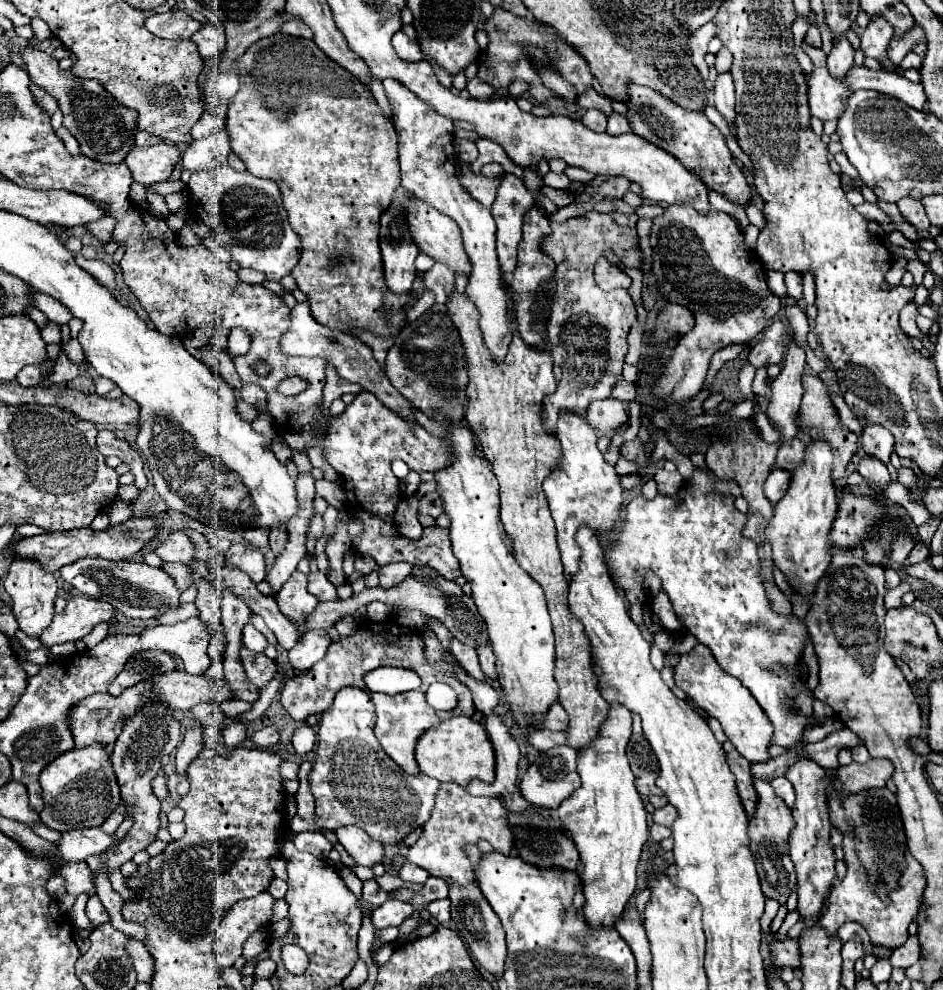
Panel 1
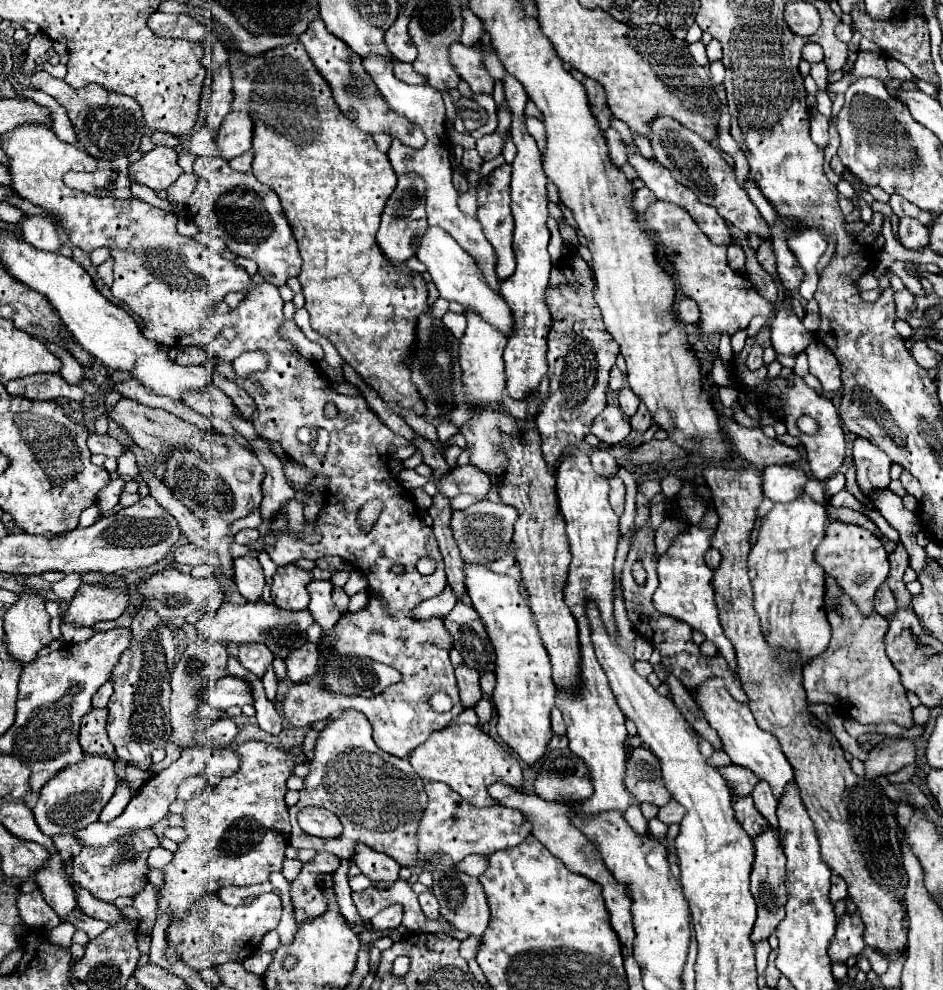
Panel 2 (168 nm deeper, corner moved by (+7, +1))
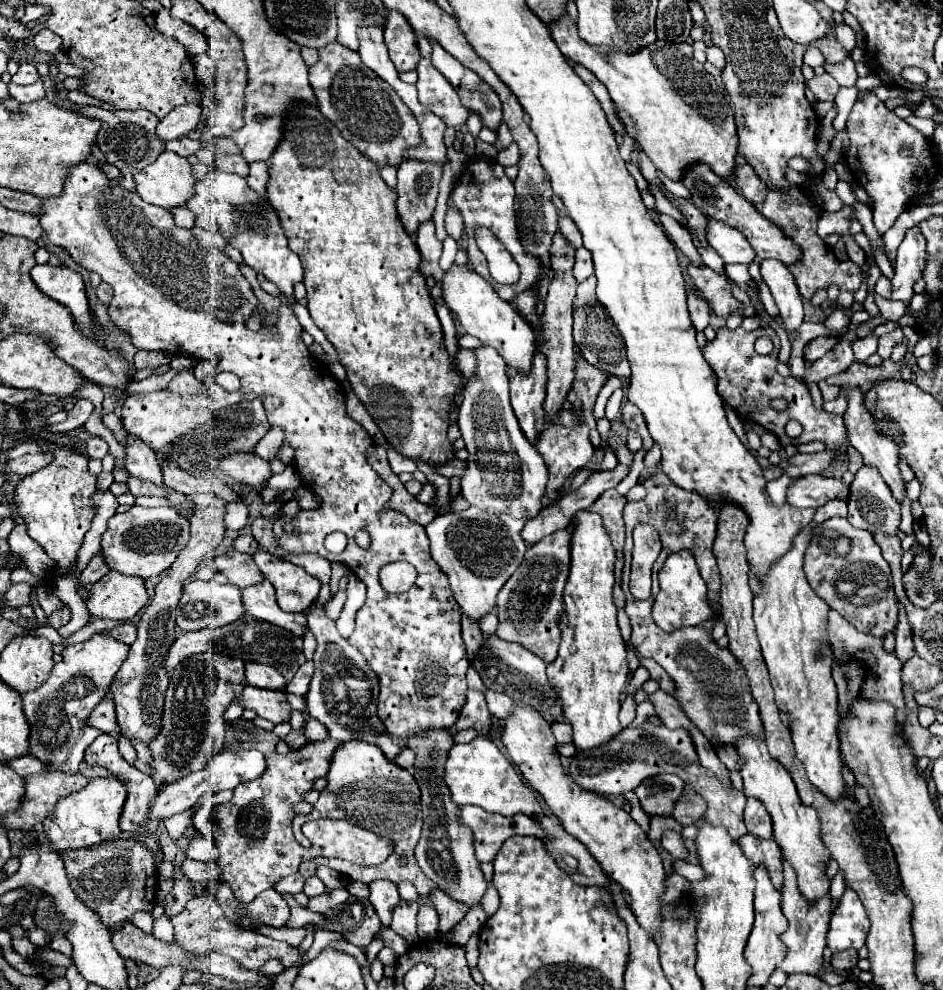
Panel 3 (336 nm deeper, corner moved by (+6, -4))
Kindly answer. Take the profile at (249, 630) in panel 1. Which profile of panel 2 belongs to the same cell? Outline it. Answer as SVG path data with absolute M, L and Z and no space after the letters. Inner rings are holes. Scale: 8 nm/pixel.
M250 642L238 646L238 660L244 668L256 676L264 676L266 668L272 664L272 652L262 642Z

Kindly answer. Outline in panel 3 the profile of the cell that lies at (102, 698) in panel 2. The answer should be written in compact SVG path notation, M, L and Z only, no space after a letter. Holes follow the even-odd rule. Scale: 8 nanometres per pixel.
M101 701L93 713L85 721L89 727L99 729L101 733L115 733L117 731L117 719L115 719L115 705L113 701Z

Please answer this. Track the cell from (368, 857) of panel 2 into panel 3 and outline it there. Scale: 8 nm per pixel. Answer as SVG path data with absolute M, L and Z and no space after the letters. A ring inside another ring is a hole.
M373 881L373 885L369 885L371 895L369 901L373 903L383 927L389 927L391 923L391 913L397 907L399 893L397 893L397 885L393 885L391 881Z

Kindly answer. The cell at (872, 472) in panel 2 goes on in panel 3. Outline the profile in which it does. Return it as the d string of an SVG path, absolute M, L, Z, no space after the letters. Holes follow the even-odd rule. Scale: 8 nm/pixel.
M861 467L851 483L851 493L847 499L849 523L857 529L871 533L897 535L901 513L899 505L893 501L889 487L881 481L877 469Z

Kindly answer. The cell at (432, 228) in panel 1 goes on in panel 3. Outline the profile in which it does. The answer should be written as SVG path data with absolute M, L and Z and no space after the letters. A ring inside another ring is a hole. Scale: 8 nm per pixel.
M453 265L451 271L443 275L443 299L469 335L497 349L505 363L509 367L515 367L519 373L527 375L531 371L533 355L537 349L535 331L531 329L531 325L527 325L523 317L517 315L511 303L505 303L497 297L493 287L483 277L479 277L477 273L469 273L467 267Z

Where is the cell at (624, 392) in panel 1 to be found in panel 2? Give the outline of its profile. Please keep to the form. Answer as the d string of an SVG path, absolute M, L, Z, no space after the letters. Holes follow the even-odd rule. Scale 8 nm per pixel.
M622 388L618 392L618 402L620 402L620 410L630 418L636 412L636 408L638 408L640 398L630 388Z

